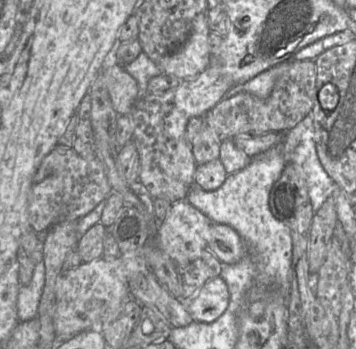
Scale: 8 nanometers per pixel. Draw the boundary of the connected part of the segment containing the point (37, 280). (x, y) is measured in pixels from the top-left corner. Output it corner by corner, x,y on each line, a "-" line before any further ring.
43,261
36,262
32,279
28,285
21,286
17,298
17,312
20,322
29,321
38,315
38,307
45,283

